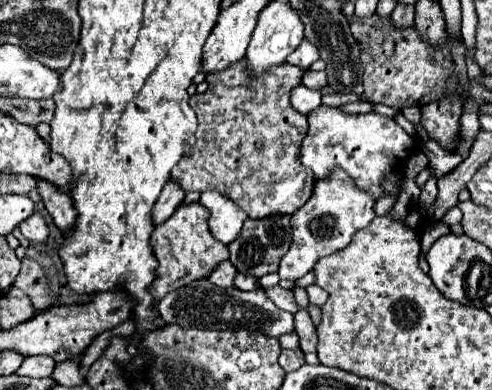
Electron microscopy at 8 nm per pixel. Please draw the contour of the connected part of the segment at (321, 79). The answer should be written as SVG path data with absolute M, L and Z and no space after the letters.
M307 71L303 75L303 85L309 87L309 89L321 91L323 87L327 87L327 75L325 75L325 71Z

